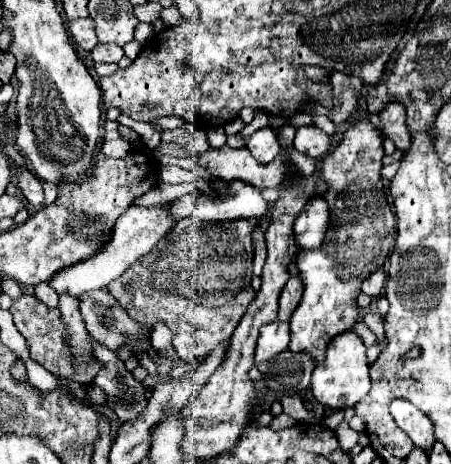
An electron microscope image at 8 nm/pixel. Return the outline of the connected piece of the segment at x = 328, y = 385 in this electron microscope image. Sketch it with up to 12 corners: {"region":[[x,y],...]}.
{"region":[[331,339],[311,375],[321,405],[347,409],[371,387],[365,345]]}

